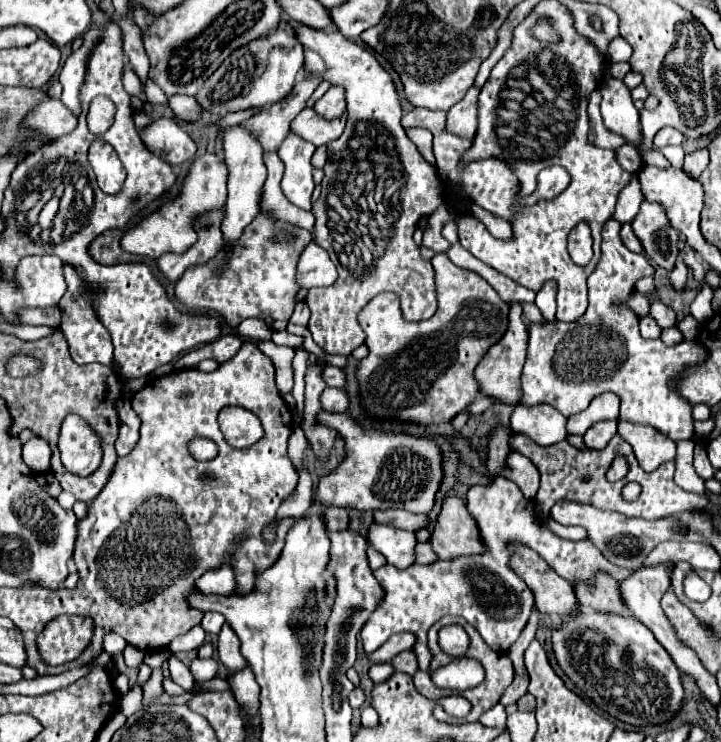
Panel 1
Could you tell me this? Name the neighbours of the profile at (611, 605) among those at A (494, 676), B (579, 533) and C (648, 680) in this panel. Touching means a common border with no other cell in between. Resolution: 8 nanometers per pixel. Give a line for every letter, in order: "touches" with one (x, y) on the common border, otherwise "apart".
A: apart
B: apart
C: touches (606, 612)

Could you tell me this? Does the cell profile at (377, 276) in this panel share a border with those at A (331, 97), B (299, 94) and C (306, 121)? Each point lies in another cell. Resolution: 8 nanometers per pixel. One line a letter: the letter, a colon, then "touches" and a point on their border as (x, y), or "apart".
A: touches (345, 94)
B: touches (320, 75)
C: touches (342, 132)

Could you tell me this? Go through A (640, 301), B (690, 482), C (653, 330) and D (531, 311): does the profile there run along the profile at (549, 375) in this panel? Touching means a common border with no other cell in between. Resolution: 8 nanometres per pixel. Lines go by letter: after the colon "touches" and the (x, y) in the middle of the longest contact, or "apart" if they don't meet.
A: touches (628, 306)
B: touches (685, 439)
C: touches (642, 335)
D: touches (538, 323)

